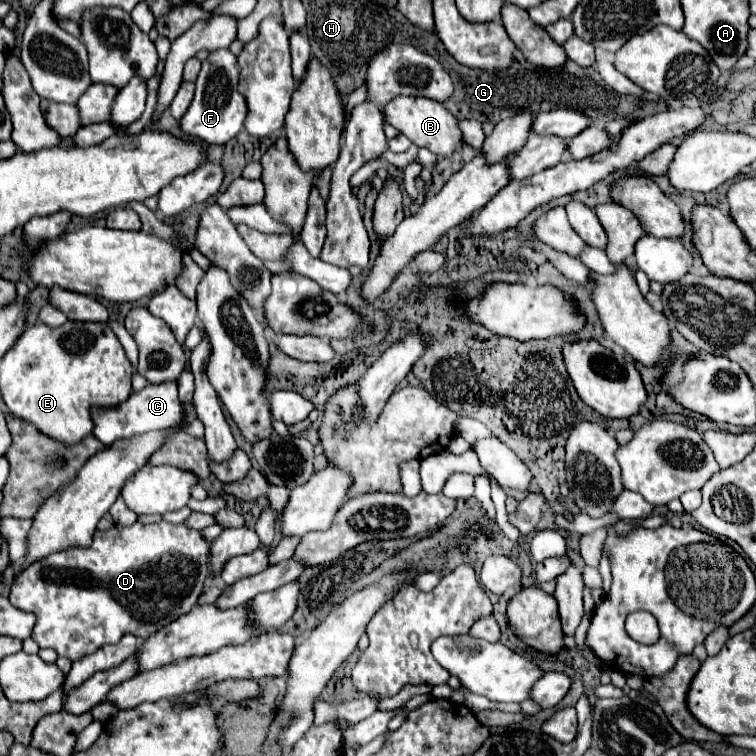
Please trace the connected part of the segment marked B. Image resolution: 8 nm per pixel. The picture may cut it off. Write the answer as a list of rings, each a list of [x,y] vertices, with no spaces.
[[[398,96],[392,102],[388,102],[384,108],[386,122],[398,128],[404,136],[408,136],[416,146],[428,148],[436,156],[452,156],[462,146],[462,130],[458,126],[458,120],[436,100],[430,98],[414,98],[414,96]]]

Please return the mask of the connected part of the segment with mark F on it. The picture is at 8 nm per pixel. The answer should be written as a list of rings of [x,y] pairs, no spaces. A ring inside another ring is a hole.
[[[218,48],[208,54],[208,58],[202,62],[202,70],[196,80],[196,94],[194,100],[180,120],[180,128],[206,144],[226,144],[232,140],[244,126],[244,120],[248,116],[248,104],[244,96],[238,92],[238,76],[240,70],[236,68],[236,56],[228,48]]]

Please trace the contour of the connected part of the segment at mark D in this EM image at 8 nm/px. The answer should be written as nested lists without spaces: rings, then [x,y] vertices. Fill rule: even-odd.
[[[166,520],[160,524],[114,524],[104,532],[96,530],[88,548],[66,548],[64,552],[56,552],[24,568],[24,572],[14,578],[8,598],[16,608],[36,614],[32,638],[40,648],[54,648],[58,656],[80,660],[100,646],[116,644],[124,634],[146,640],[152,632],[164,628],[164,624],[188,614],[204,590],[208,554],[210,542],[186,524],[170,524]]]

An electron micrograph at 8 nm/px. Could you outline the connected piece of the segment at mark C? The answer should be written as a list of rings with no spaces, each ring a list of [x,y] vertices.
[[[176,382],[148,384],[140,392],[132,394],[118,408],[92,410],[92,420],[94,420],[94,436],[106,446],[112,444],[116,438],[130,438],[130,436],[136,436],[136,434],[142,434],[142,432],[148,432],[148,430],[178,426],[180,420],[182,420],[182,406],[178,402]]]

